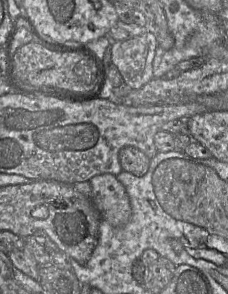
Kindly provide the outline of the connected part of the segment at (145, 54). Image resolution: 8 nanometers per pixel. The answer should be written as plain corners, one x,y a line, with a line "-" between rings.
149,30
140,36
111,43
111,61
125,85
140,89
154,78
153,60
158,46
155,34

